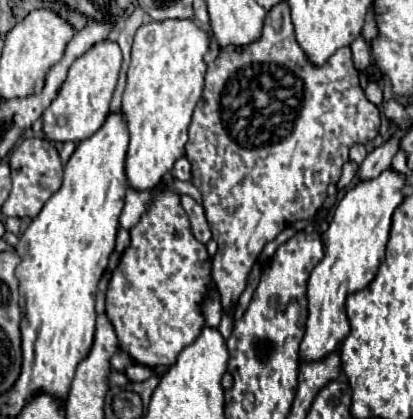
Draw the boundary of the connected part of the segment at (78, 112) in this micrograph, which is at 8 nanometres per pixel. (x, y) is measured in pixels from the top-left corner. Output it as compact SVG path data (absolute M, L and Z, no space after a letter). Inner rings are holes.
M105 39L95 43L85 55L81 55L69 69L69 75L63 83L63 87L59 89L57 97L53 99L53 103L49 105L49 109L43 113L43 131L47 135L49 141L83 141L87 137L91 137L107 119L109 113L109 103L117 85L117 77L121 71L121 63L123 63L123 55L121 49L115 41ZM65 115L67 121L63 127L59 127L57 117Z

